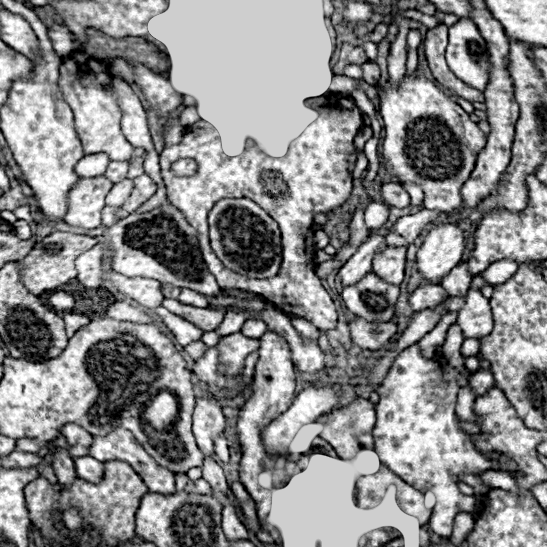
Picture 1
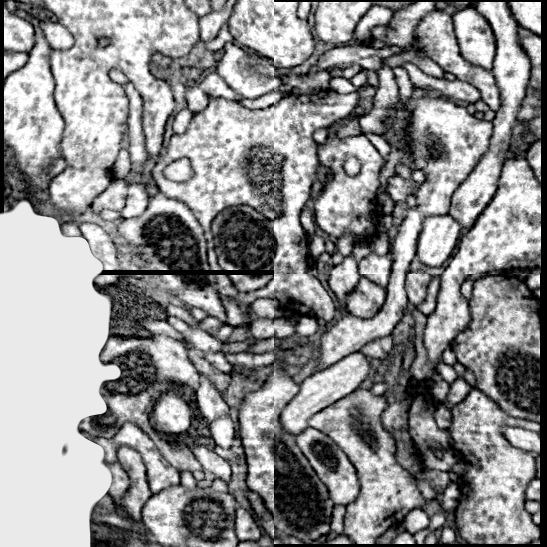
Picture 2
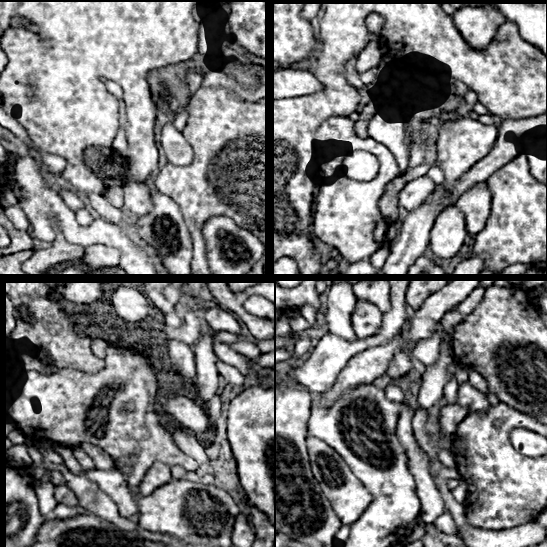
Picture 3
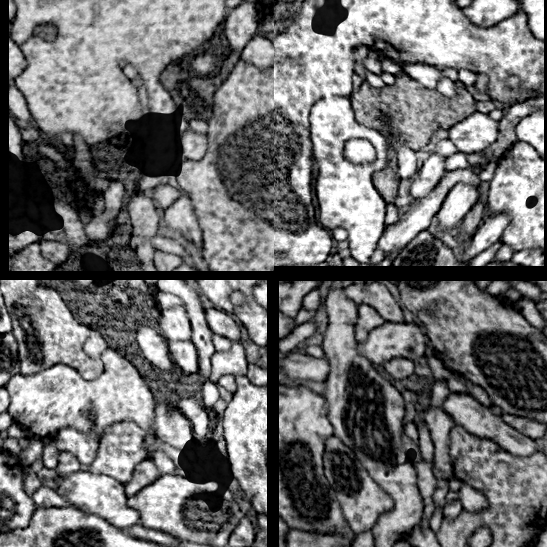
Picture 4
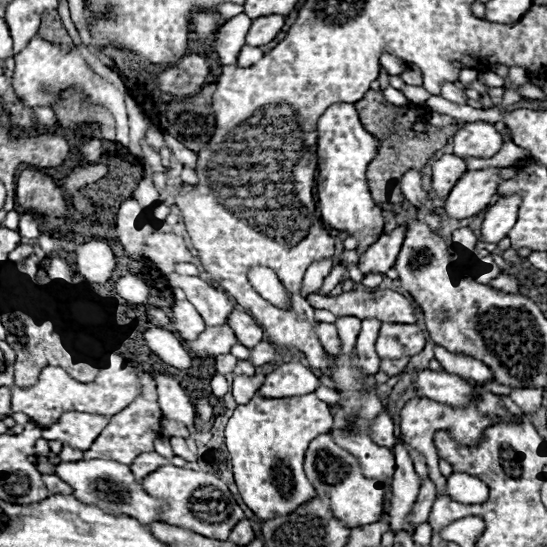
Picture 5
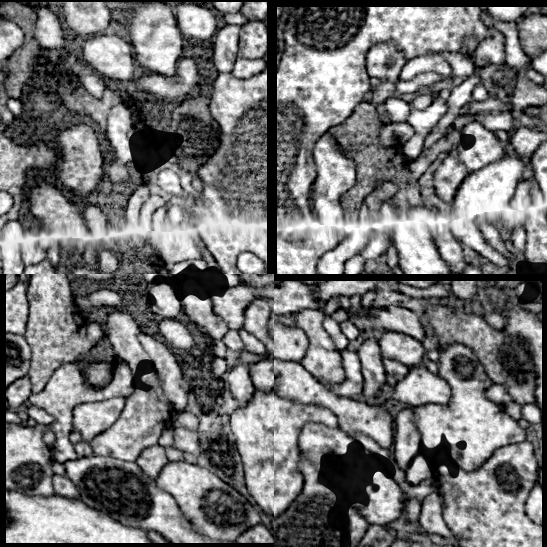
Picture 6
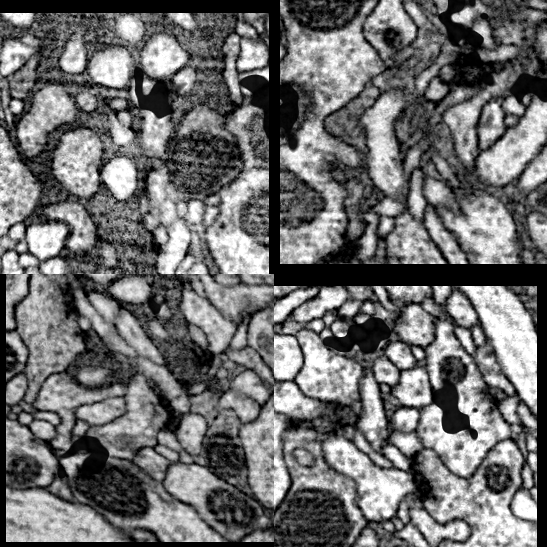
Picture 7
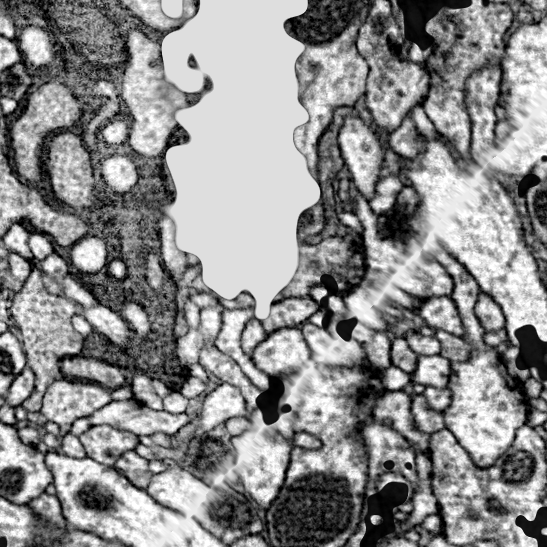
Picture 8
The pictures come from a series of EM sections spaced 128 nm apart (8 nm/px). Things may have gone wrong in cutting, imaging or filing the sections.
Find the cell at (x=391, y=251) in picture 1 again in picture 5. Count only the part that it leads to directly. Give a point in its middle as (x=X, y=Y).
(x=388, y=307)

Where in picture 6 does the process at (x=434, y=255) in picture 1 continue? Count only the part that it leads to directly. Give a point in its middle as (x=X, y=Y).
(x=484, y=193)

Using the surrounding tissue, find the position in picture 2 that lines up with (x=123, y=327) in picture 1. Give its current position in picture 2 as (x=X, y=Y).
(x=137, y=337)

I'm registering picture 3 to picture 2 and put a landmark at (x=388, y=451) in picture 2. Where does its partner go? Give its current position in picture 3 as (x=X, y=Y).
(x=393, y=464)

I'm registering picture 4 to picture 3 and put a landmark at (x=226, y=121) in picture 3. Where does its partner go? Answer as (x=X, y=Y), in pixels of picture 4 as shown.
(x=246, y=110)

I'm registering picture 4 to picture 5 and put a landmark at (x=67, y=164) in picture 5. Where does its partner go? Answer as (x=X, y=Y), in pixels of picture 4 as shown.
(x=79, y=161)

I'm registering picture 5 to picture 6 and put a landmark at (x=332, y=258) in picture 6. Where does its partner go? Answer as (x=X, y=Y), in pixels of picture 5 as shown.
(x=331, y=253)

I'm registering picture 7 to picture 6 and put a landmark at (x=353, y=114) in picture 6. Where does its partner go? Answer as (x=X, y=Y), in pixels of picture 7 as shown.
(x=359, y=91)

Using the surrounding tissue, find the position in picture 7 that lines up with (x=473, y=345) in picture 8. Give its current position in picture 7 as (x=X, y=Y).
(x=453, y=357)

